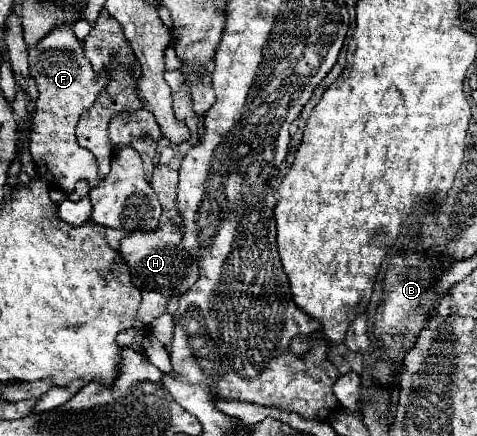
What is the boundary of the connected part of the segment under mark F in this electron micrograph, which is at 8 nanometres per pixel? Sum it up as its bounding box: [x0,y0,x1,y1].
[28,26,108,190]

